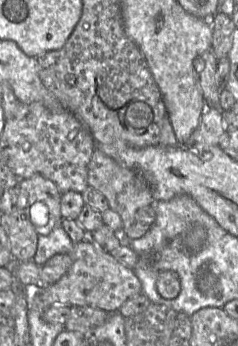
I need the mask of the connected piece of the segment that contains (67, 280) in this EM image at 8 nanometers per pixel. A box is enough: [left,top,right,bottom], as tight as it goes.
[41,241,142,312]

